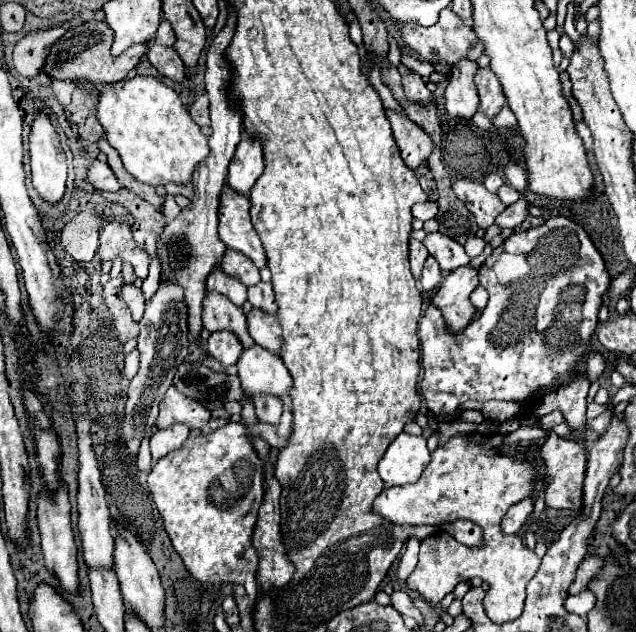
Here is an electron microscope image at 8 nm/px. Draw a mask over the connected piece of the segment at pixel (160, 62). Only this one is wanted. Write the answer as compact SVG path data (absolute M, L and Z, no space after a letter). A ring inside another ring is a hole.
M150 45L148 49L148 61L166 77L182 83L186 79L184 65L180 55L172 47L162 47L162 45Z

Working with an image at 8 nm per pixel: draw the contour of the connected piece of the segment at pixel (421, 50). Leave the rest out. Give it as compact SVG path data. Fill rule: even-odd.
M444 9L440 13L440 19L436 25L432 27L420 27L416 23L406 23L402 27L402 41L404 45L414 51L414 55L420 61L428 61L428 63L446 63L446 65L456 65L460 59L472 59L476 61L482 55L482 41L478 39L478 35L474 33L474 29L470 25L466 25L454 11Z

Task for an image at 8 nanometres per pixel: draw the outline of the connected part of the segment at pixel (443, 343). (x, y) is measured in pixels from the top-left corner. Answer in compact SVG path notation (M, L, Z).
M550 217L546 219L542 225L538 227L532 227L528 231L520 231L520 233L512 233L508 239L504 239L504 243L500 247L496 247L492 251L492 255L480 265L478 269L478 277L480 277L480 285L484 285L484 289L488 291L490 299L488 299L488 305L484 307L480 319L468 323L468 327L460 329L458 333L452 333L450 327L446 327L446 319L444 315L440 313L438 307L428 307L426 313L422 315L420 323L418 323L418 337L420 337L420 347L422 347L422 369L424 369L424 377L420 381L420 387L422 387L422 399L424 399L424 407L428 411L432 411L434 415L452 415L460 409L460 405L464 401L516 401L524 411L526 409L532 409L532 401L538 397L538 393L542 389L552 389L556 387L558 383L562 383L566 377L570 375L576 375L578 369L576 365L582 361L582 357L586 355L586 351L590 349L590 341L592 341L592 335L596 331L596 325L598 325L598 311L602 307L602 297L606 295L608 287L610 287L610 277L608 277L608 271L606 271L606 265L600 257L600 253L596 251L594 243L590 241L590 237L586 235L586 231L572 223L570 219L566 217Z

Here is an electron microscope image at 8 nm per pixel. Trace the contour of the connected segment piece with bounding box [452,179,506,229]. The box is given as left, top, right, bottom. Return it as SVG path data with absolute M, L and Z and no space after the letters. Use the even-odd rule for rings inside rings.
M458 179L452 183L454 193L460 197L460 201L466 203L468 211L474 215L480 229L486 229L494 223L496 215L502 213L506 207L498 199L498 195L490 193L484 185L478 185L468 179Z

